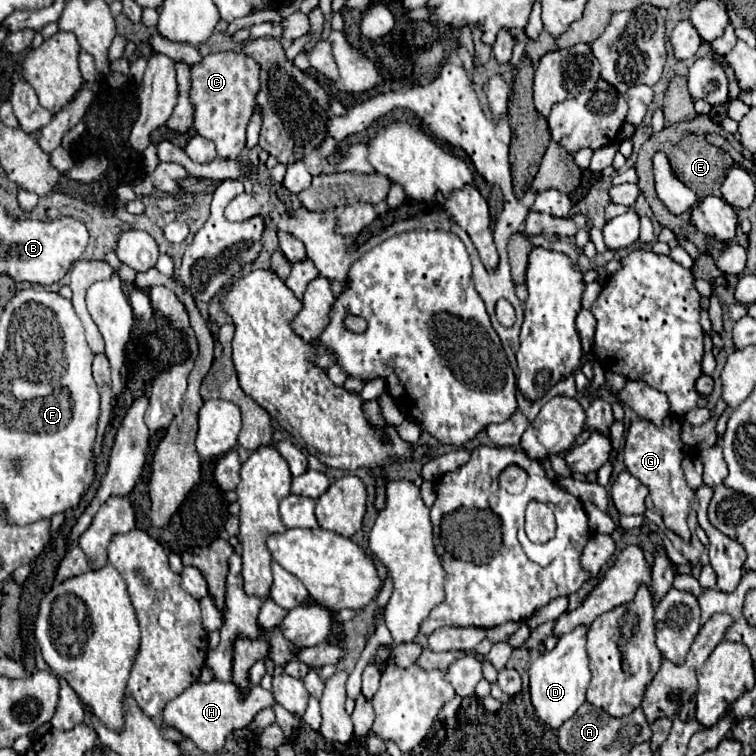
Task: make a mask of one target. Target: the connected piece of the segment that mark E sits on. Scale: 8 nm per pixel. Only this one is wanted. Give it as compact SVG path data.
M674 125L674 127L664 127L664 131L660 131L660 133L654 133L654 135L642 145L642 149L640 149L640 153L638 153L638 161L636 161L638 187L640 187L640 190L646 197L646 201L648 201L651 206L654 212L654 219L656 219L662 227L668 227L668 229L672 229L674 233L680 233L680 235L688 237L688 239L696 245L696 249L698 249L698 259L696 259L694 265L692 265L692 273L694 273L698 279L712 281L712 279L719 277L722 273L720 269L716 267L716 261L712 259L712 255L706 255L706 237L704 237L702 233L698 233L698 231L688 223L688 215L690 215L690 213L672 215L657 197L653 180L652 159L650 159L656 151L664 151L664 153L666 153L666 157L668 157L668 161L670 161L670 165L672 165L674 175L676 175L684 185L688 185L688 187L696 193L698 201L702 201L702 199L708 197L708 195L716 195L716 197L721 198L720 183L722 183L726 171L734 165L734 159L732 159L724 149L720 149L720 147L708 143L704 137L700 137L700 135L696 135L696 133L686 133L686 131L682 129L682 125Z

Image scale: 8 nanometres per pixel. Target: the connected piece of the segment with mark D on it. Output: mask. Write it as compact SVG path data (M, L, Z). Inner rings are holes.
M580 625L574 631L566 633L558 639L556 647L544 655L540 655L530 667L530 697L538 717L558 729L564 721L568 721L582 703L586 702L586 689L590 683L590 667L586 653L586 633L590 625Z

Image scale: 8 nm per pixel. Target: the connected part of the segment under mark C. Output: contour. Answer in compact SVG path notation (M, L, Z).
M232 49L232 51L218 51L204 55L200 63L192 65L190 77L190 101L194 107L194 129L198 135L214 141L218 149L218 157L222 159L236 159L246 145L246 127L256 109L256 95L260 89L260 65L252 61L252 57Z

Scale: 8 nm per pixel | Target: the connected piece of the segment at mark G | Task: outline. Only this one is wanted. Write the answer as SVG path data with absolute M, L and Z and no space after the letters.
M646 419L634 421L626 433L624 443L624 465L628 473L632 473L646 489L646 507L654 509L662 515L664 525L680 535L684 541L690 541L690 531L686 525L686 515L690 511L690 503L694 499L692 489L686 485L684 471L682 471L682 459L690 455L690 449L680 439L680 421L678 419L666 419L666 423L658 429Z

